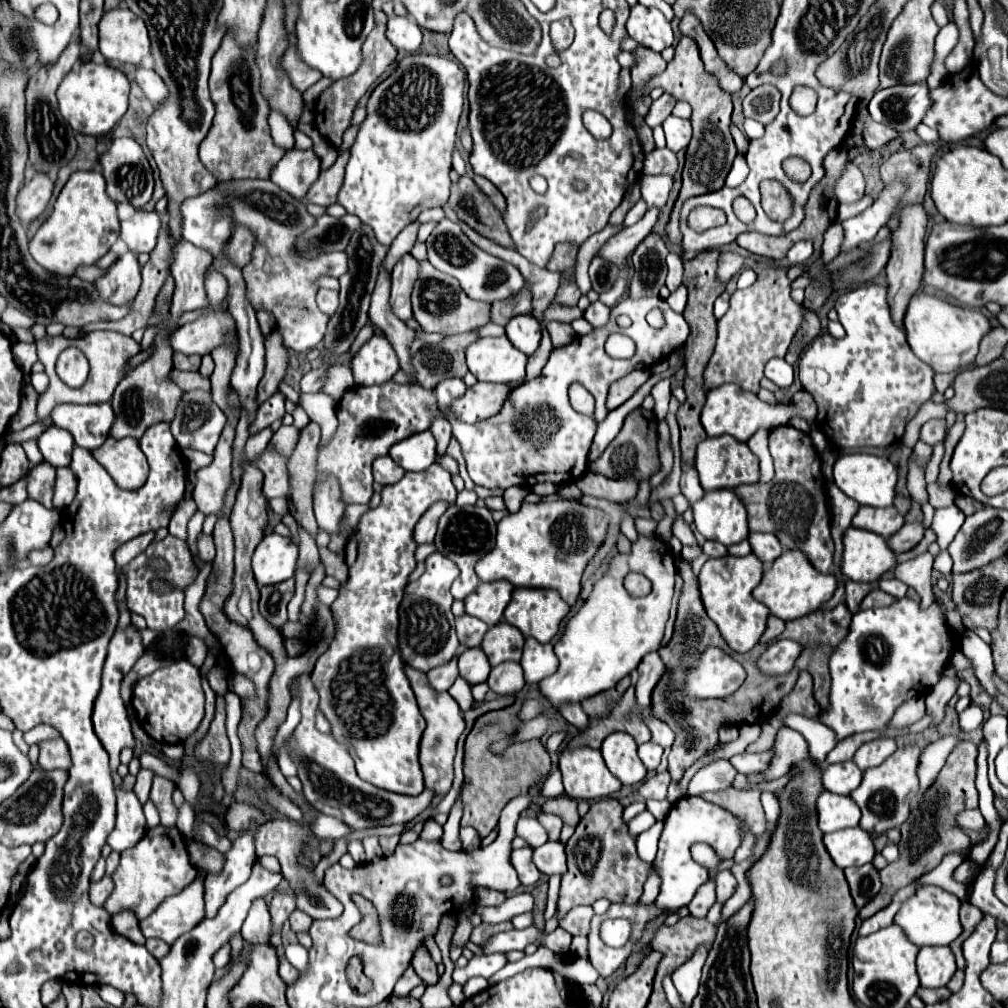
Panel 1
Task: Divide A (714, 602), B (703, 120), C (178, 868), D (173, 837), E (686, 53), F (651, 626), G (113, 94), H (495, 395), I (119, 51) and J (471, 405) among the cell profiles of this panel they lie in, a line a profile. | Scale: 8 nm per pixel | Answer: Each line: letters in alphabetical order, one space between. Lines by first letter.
A
B E
C D
F
G
H J
I

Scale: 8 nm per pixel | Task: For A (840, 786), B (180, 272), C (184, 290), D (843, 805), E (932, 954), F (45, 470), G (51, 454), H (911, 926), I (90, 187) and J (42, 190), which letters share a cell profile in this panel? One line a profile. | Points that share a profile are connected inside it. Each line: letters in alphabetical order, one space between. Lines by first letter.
A
B C
D
E
F
G
H
I
J

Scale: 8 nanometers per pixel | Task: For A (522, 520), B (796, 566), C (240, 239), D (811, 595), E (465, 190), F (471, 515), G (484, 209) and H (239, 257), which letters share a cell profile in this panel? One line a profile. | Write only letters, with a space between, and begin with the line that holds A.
A
B D
C H
E G
F

